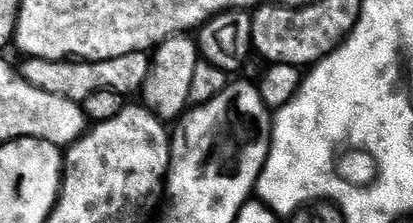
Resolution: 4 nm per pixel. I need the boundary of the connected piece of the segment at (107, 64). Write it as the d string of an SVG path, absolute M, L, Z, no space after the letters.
M132 52L128 56L109 58L103 62L26 58L23 66L20 66L20 73L28 80L28 84L82 104L86 97L100 90L111 90L123 96L137 95L146 83L151 61L151 55L146 52Z

